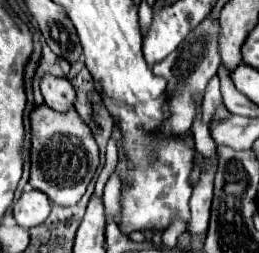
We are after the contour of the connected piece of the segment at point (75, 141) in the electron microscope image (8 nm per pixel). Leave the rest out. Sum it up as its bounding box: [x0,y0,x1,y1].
[29,104,99,206]

